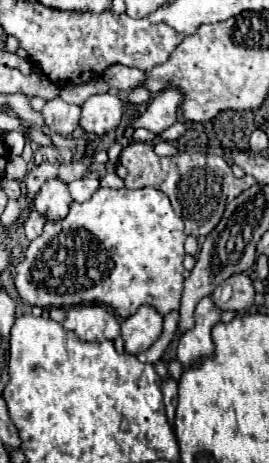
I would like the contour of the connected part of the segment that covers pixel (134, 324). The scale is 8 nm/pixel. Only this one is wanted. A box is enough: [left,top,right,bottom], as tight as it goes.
[122,305,164,355]

